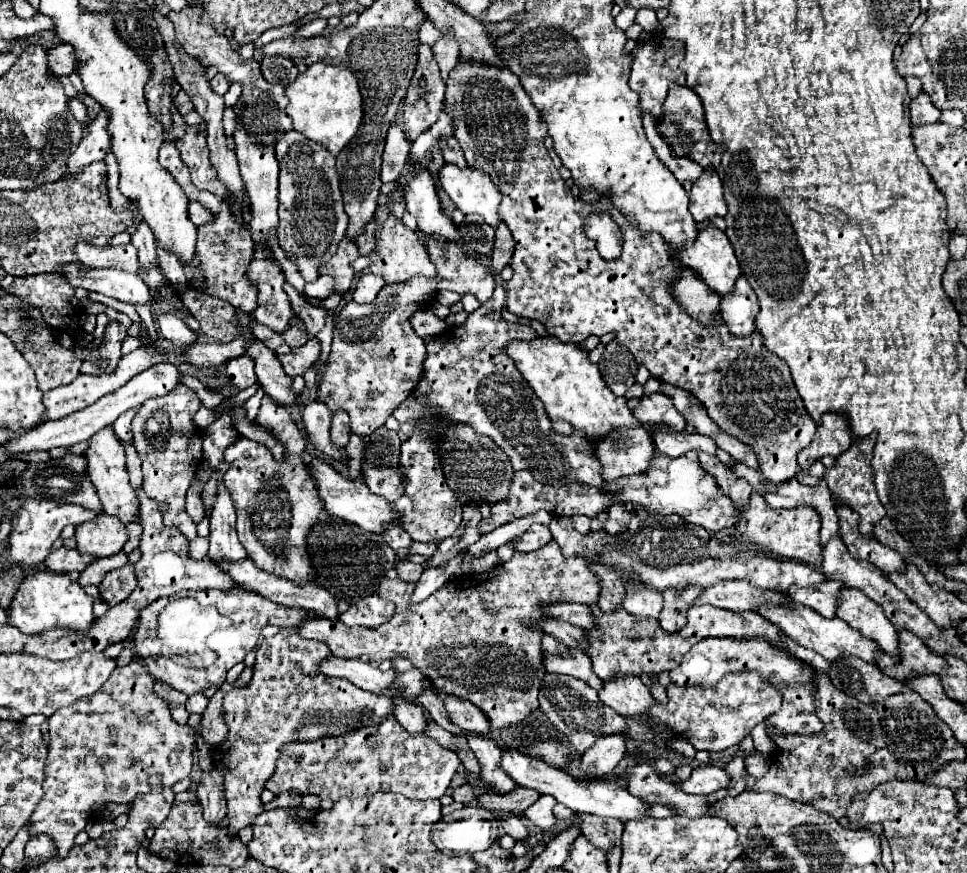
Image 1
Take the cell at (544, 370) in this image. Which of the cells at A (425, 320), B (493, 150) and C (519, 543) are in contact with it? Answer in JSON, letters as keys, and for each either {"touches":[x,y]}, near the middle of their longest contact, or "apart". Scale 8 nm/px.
{"A":"apart","B":{"touches":[565,342]},"C":"apart"}

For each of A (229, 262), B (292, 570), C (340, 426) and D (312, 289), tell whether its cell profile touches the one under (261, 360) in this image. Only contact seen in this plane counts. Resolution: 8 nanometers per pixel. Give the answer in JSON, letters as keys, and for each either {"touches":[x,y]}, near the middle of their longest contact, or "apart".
{"A":{"touches":[244,313]},"B":{"touches":[274,400]},"C":"apart","D":"apart"}

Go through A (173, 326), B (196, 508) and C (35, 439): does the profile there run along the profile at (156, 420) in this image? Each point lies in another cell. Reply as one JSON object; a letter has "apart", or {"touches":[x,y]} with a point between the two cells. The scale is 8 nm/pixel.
{"A":"apart","B":{"touches":[185,503]},"C":{"touches":[159,397]}}

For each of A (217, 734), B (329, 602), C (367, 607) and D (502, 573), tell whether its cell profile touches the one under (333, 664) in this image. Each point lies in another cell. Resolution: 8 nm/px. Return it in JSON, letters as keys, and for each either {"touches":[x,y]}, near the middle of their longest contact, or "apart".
{"A":"apart","B":"apart","C":"apart","D":{"touches":[343,657]}}

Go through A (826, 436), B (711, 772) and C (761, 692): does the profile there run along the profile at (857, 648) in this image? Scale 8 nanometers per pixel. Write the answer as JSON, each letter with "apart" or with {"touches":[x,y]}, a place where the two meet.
{"A":"apart","B":"apart","C":"apart"}

